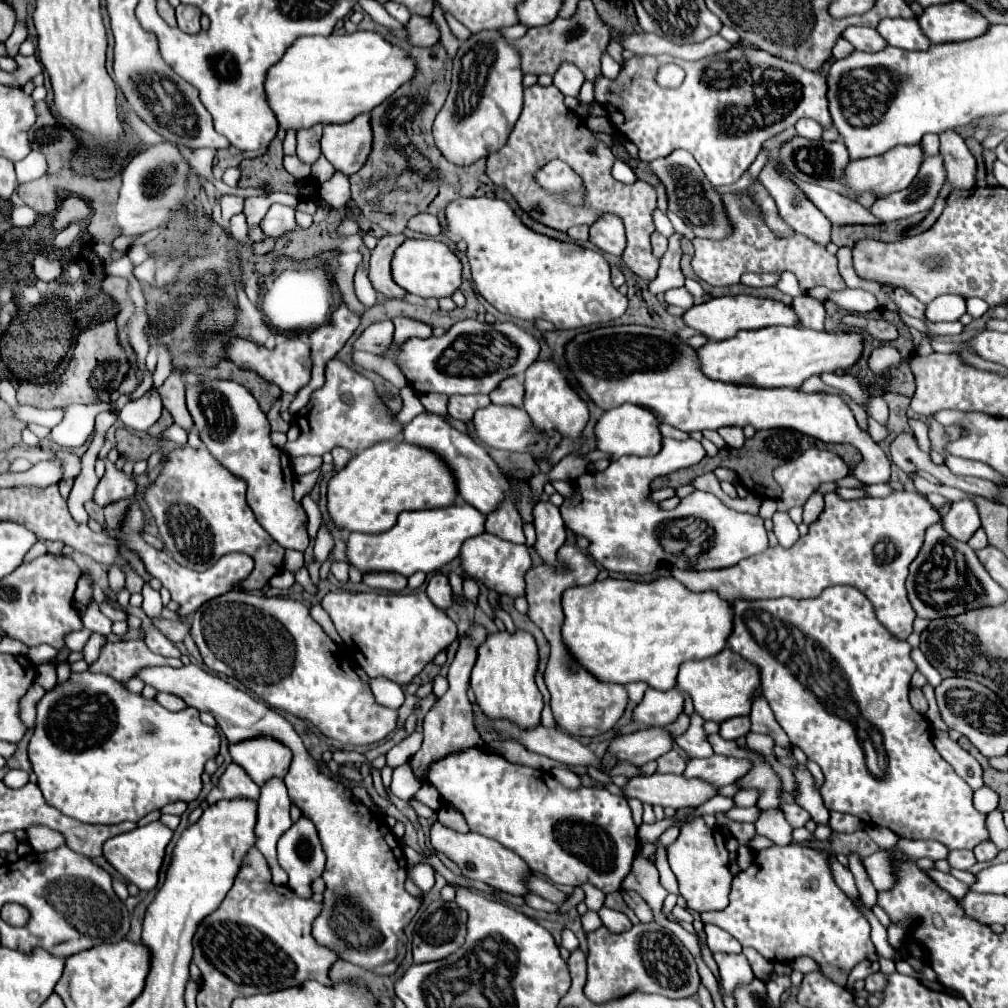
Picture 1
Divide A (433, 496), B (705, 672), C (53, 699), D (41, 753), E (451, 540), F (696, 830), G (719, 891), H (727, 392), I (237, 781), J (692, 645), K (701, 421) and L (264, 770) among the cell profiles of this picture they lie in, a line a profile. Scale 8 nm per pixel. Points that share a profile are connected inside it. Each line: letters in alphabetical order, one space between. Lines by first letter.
A
B
C D
E
F G
H K
I
J
L

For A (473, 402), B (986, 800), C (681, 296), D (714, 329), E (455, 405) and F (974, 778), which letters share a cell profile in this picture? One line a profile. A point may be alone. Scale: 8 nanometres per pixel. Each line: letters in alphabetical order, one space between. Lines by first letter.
A E
B
C
D
F

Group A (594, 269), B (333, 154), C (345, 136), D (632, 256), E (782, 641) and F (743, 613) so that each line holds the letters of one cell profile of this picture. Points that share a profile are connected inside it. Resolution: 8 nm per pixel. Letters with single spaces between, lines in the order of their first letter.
A
B C
D
E F

